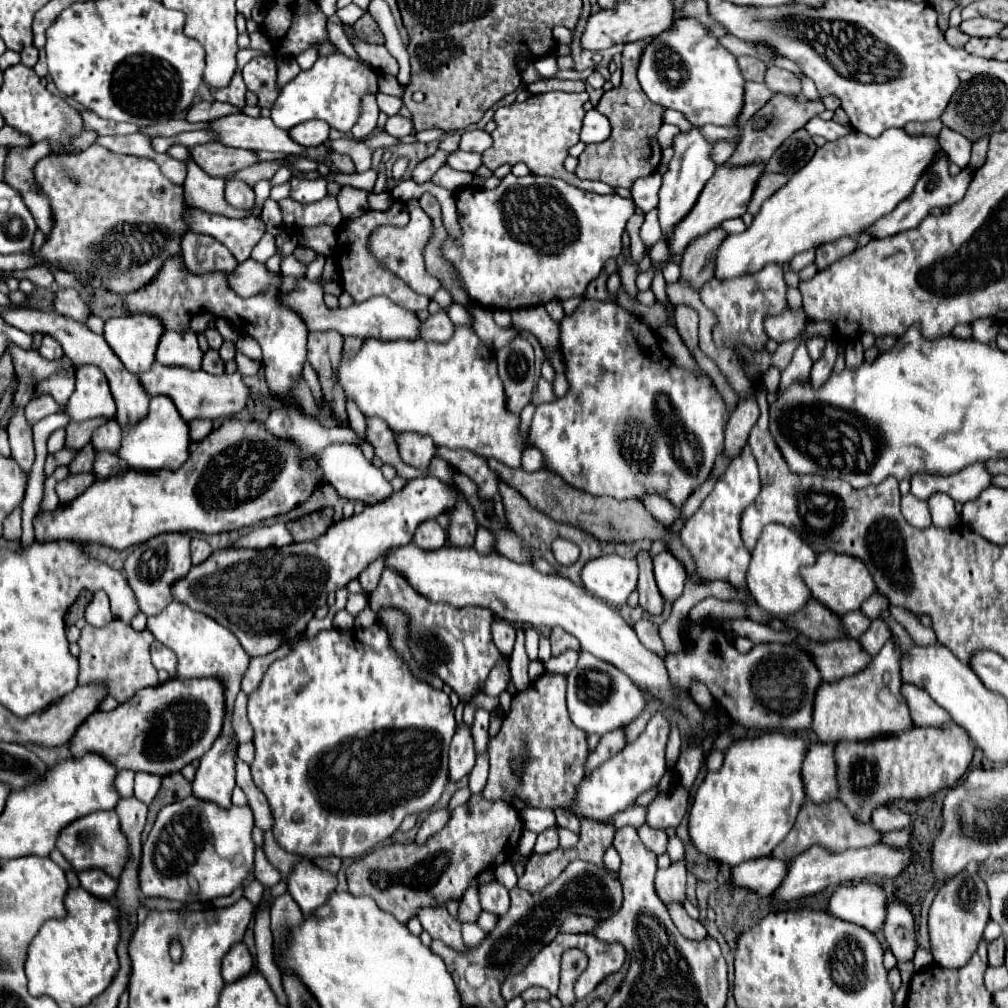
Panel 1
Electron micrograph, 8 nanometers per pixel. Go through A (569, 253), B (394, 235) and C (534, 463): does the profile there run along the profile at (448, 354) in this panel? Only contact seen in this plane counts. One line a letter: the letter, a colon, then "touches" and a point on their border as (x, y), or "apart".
A: apart
B: apart
C: touches (521, 455)

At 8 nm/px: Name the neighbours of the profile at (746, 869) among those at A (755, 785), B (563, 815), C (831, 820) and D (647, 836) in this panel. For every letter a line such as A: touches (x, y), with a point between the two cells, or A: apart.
A: touches (750, 860)
B: apart
C: touches (779, 859)
D: apart

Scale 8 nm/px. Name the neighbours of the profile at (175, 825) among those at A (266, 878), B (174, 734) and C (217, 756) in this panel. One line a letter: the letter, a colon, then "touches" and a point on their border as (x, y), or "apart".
A: touches (254, 856)
B: apart
C: touches (210, 802)

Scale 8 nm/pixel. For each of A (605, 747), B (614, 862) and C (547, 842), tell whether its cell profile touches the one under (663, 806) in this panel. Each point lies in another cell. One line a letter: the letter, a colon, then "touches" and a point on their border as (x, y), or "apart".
A: apart
B: apart
C: apart

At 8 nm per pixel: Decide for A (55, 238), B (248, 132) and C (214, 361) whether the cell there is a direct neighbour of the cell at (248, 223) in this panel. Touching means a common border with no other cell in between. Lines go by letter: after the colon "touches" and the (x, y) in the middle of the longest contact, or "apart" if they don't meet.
A: touches (183, 219)
B: apart
C: apart

